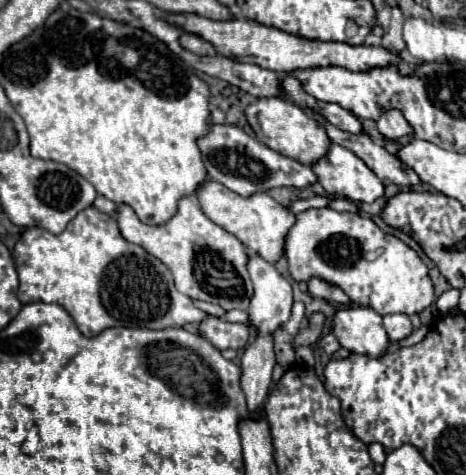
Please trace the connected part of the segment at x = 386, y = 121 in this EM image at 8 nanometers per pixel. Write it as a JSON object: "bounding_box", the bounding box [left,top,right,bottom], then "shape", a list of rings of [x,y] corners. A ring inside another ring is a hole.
{"bounding_box":[377,108,413,140],"shape":[[[397,108],[383,112],[381,118],[377,120],[377,126],[379,126],[379,132],[381,132],[385,138],[389,138],[389,140],[399,140],[401,136],[413,132],[413,128],[411,128],[409,122],[405,120],[403,112],[397,110]]]}

